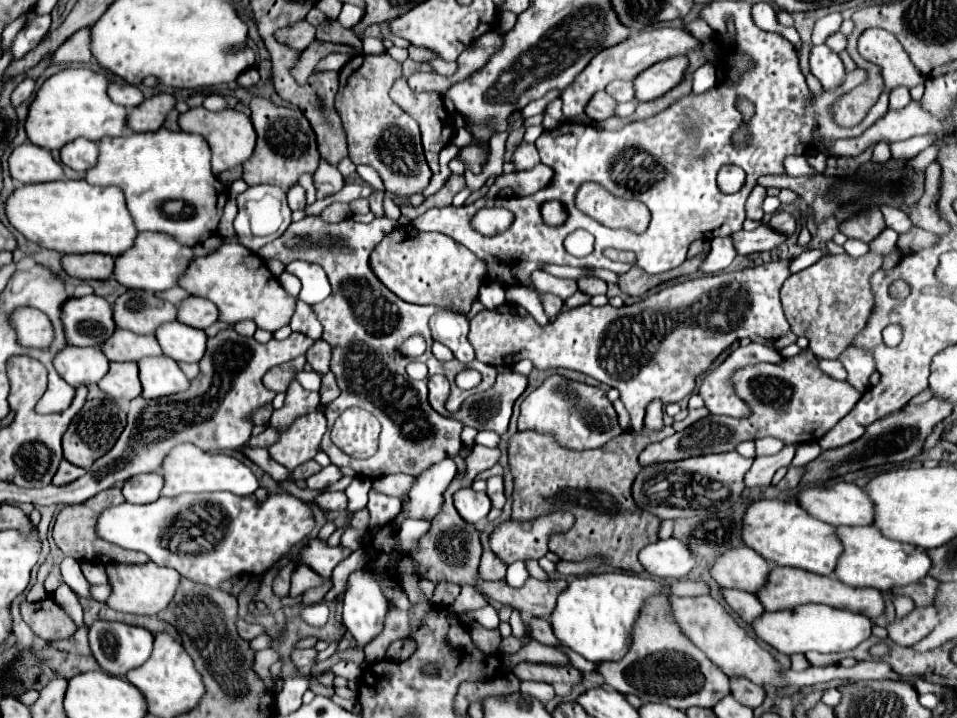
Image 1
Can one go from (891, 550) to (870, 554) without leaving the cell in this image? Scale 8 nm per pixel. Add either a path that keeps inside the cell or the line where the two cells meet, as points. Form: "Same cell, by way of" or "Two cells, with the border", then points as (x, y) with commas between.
Same cell, by way of (875, 557)

